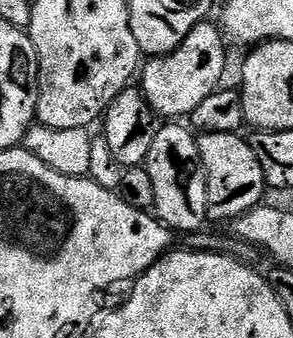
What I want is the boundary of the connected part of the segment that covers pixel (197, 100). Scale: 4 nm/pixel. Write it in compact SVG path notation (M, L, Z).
M203 21L184 37L184 41L171 55L150 57L140 71L140 90L152 105L155 115L166 121L189 117L196 105L204 102L213 91L219 90L221 73L224 72L228 40L217 22Z

